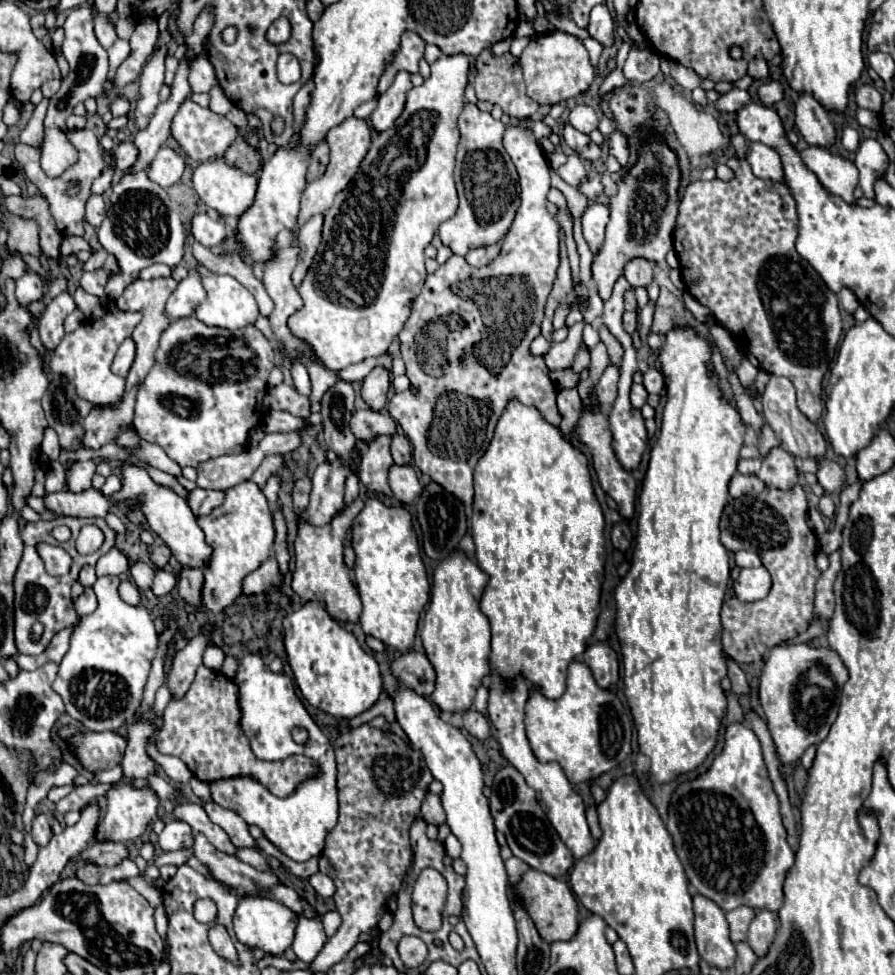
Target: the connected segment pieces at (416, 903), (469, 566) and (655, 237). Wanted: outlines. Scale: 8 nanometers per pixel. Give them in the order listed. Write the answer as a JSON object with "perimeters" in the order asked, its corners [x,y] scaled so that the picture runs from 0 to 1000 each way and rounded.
{"perimeters":[[[[475,890],[461,913],[461,944],[466,952],[488,956],[493,952],[493,935],[499,923],[499,905],[486,890]]],[[[515,564],[504,568],[486,583],[482,617],[475,628],[470,656],[475,671],[488,689],[482,720],[488,722],[495,730],[517,732],[526,728],[535,699],[549,689],[549,646],[544,632],[535,624],[542,601],[544,589]]],[[[732,144],[721,146],[712,168],[694,185],[692,195],[683,201],[683,226],[678,230],[678,244],[674,254],[663,267],[663,285],[674,308],[683,304],[687,287],[696,281],[696,273],[712,263],[727,269],[743,269],[745,258],[752,254],[752,236],[759,211],[759,172],[756,160],[745,148]]]]}

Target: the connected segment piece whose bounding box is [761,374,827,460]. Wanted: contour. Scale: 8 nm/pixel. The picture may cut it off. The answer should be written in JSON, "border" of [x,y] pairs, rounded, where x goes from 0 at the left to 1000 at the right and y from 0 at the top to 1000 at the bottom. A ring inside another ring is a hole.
{"border":[[[861,384],[859,386],[859,392],[857,392],[857,398],[853,402],[853,427],[855,427],[855,433],[864,439],[864,443],[870,447],[873,455],[891,470],[917,470],[922,468],[924,464],[924,451],[922,447],[915,443],[915,439],[893,423],[891,418],[891,412],[888,412],[888,398],[886,394],[875,388],[875,386],[866,386]]]}

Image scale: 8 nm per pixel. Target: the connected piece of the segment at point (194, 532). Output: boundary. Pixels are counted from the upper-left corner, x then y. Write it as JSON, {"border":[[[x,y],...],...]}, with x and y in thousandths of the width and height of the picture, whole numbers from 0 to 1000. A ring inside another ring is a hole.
{"border":[[[140,474],[140,478],[137,478],[137,501],[123,510],[126,515],[135,513],[153,515],[158,519],[169,544],[182,552],[182,556],[191,562],[193,570],[198,572],[198,576],[204,583],[225,583],[227,585],[231,581],[231,576],[236,572],[236,560],[231,560],[227,544],[222,542],[213,521],[207,515],[207,511],[198,509],[189,501],[173,496],[160,480],[151,478],[146,474]]]}

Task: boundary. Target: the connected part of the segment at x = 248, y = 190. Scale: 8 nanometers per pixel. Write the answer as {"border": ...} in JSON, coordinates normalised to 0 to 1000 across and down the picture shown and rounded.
{"border":[[[240,162],[236,166],[227,166],[220,170],[220,174],[216,176],[216,193],[234,213],[254,222],[269,222],[285,203],[287,181],[272,178],[272,174],[267,174],[265,170],[254,168],[251,162]]]}

